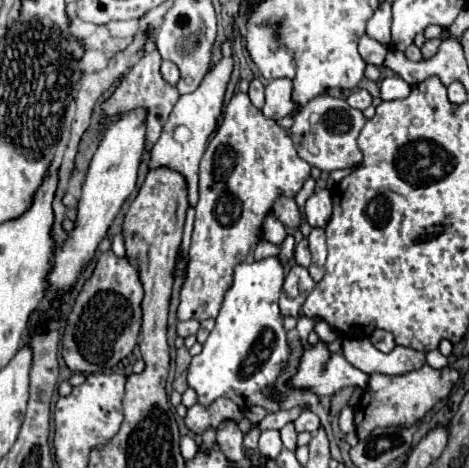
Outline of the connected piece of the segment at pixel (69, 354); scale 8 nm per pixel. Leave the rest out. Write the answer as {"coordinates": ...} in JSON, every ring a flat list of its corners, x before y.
{"coordinates":[[112,250,100,254,92,276,86,280,66,320,62,338,62,358,66,366,72,372,96,374,126,358,138,340,142,324,142,298,142,282,132,262,128,258,118,258]]}

